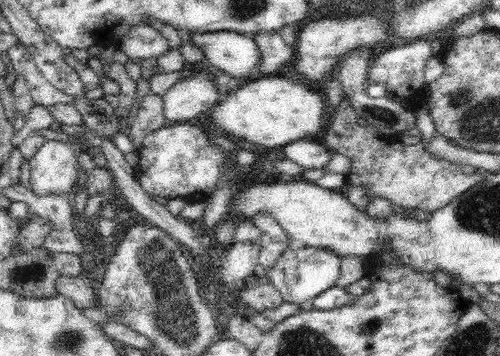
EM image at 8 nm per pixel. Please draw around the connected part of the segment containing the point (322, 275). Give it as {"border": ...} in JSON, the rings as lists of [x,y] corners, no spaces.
{"border":[[[296,244],[279,256],[271,268],[263,270],[263,276],[267,277],[275,285],[275,288],[279,289],[285,301],[300,305],[313,301],[322,292],[336,285],[341,259],[337,253],[329,249],[303,247]]]}

